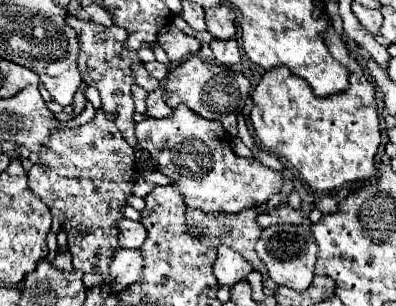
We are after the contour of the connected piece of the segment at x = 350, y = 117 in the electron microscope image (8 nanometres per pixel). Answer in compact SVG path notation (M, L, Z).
M330 27L324 33L324 39L328 43L332 57L340 59L342 65L350 70L350 89L344 91L342 95L332 95L332 97L316 97L310 93L310 85L300 79L292 77L288 69L272 69L266 71L256 85L252 99L254 107L250 113L250 121L254 125L254 133L260 141L260 149L270 151L290 163L290 167L298 169L302 179L310 185L312 191L332 191L338 189L344 183L350 181L364 181L376 175L374 169L374 155L380 145L380 129L378 129L378 115L376 115L376 97L374 97L374 87L372 83L362 75L362 67L348 55L344 43L338 39L336 31Z

